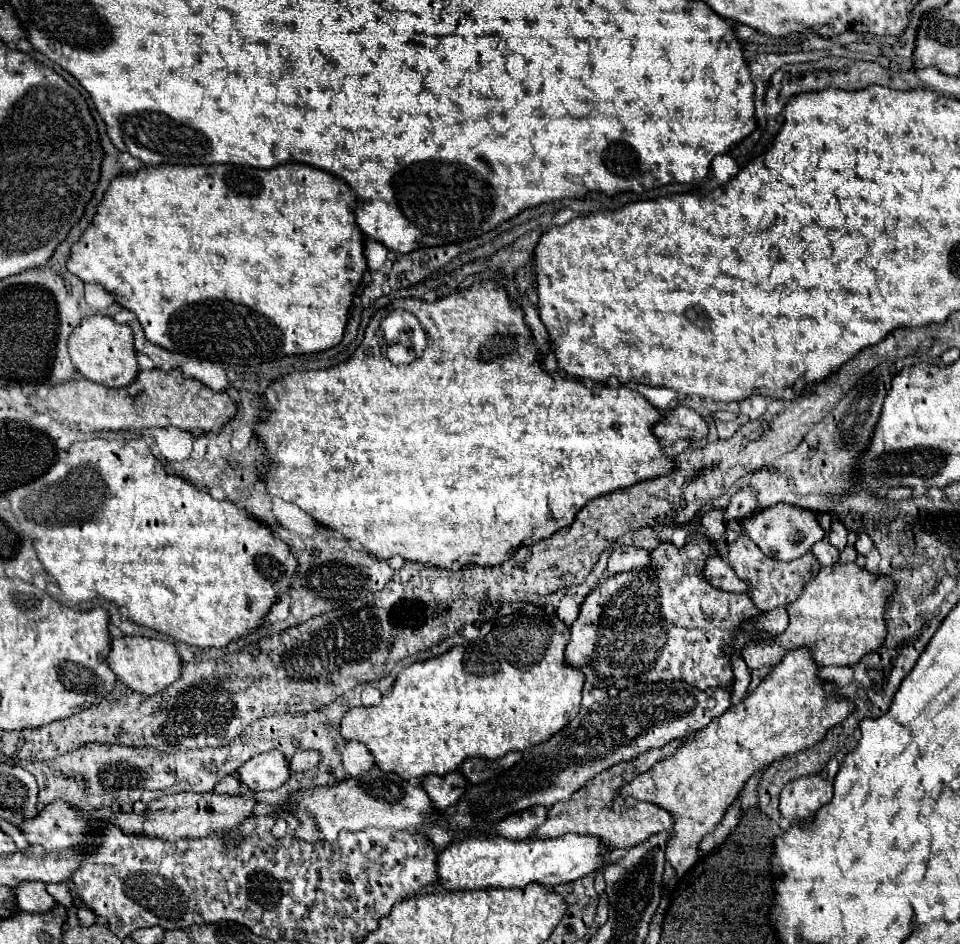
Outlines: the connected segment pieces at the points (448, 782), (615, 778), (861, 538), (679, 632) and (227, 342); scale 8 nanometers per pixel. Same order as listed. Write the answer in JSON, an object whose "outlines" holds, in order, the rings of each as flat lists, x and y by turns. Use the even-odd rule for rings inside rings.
{"outlines":[[[458,771,448,775,426,775,420,785,428,797,432,797,432,807,438,811,448,811,454,807,466,791,466,781]],[[686,739,672,741,672,745,666,745,664,749,652,749,648,753,644,753,644,757,636,757,636,761,628,761,628,763,624,761,620,765,614,765,612,769,606,769,604,773,598,773,598,777,588,781,588,785,584,785,584,789,580,789,580,793,574,793,568,801,556,803,548,811,546,823,534,831,534,837,550,839,550,837,566,835,566,833,576,833,576,835,598,837,608,849,628,849,632,845,638,845,640,841,646,841,654,833,670,831,672,815,668,811,664,811,662,807,658,807,654,803,634,801,634,797,628,797,622,801,618,797,618,789,622,783,628,783,628,781,632,781,632,777,648,771,656,761,674,753,682,741,686,741]],[[858,533,858,541,856,541,856,551,858,555,868,555,874,549,872,539,866,533]],[[694,533,694,535,688,537,686,545,680,547,680,549,674,547,672,543,660,543,652,551,652,565,648,565,648,569,640,569,636,573,620,573,620,575,608,577,608,581,612,581,612,609,608,609,608,617,604,617,604,625,600,625,600,613,604,613,604,609,582,609,578,619,570,627,572,635,570,635,570,643,566,645,564,663,574,667,574,669,580,669,590,685,602,687,602,689,608,689,608,687,624,689,624,687,634,685,634,683,654,683,654,681,674,681,674,679,688,681,690,685,696,685,696,689,708,689,708,687,716,687,716,685,730,685,732,679,734,679,732,677,732,665,728,663,728,657,722,651,722,647,724,645,732,645,738,651,742,651,742,645,746,645,748,639,770,639,772,635,746,635,746,633,740,633,740,625,746,619,756,617,760,611,756,609,756,605,752,605,752,599,748,595,736,595,736,593,726,593,726,591,720,591,720,589,712,589,712,585,708,585,708,581,704,581,704,577,700,577,700,569,704,569,704,561,710,555,712,555,712,543,704,535]],[[286,163,272,169,254,169,242,165,160,165,144,167,132,175,120,175,110,183,104,201,98,205,98,213,84,237,72,245,72,257,68,259,68,271,78,275,86,283,100,283,108,293,116,297,116,303,136,313,144,327,148,341,184,353,192,359,214,361,222,365,258,365,288,355,318,353,338,345,348,325,350,307,356,291,362,285,362,277,368,271,364,257,364,233,356,225,354,217,356,195,342,179,302,163]]]}

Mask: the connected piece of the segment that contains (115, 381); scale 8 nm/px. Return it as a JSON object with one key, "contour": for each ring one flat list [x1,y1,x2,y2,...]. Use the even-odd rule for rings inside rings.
{"contour":[[106,315,86,317,78,325,78,329,70,337,70,357,82,377,102,383,106,387,126,387,138,375,132,329]]}

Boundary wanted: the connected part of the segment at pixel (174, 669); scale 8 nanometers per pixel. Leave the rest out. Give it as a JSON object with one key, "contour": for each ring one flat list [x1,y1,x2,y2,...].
{"contour":[[126,635,122,639,114,639,108,663,112,665,112,671,118,675,118,679,124,685,144,695,156,695,162,689,166,689,170,683,174,683,180,677,182,669,182,659,178,655,178,649,170,641,148,639,138,635]]}

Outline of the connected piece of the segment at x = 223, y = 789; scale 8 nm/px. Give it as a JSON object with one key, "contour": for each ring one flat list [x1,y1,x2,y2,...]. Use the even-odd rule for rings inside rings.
{"contour":[[224,777,222,781,218,781,218,785,216,785,214,791,220,793,220,795,238,795,242,791,242,787,236,781,236,777]]}

